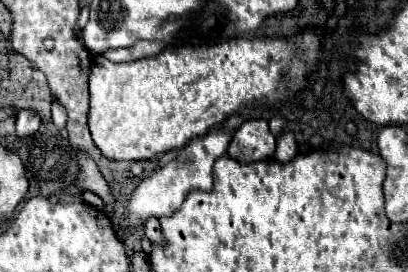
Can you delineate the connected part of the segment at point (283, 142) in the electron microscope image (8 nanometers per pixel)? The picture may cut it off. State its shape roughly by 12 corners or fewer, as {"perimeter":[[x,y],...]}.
{"perimeter":[[293,133],[277,139],[275,159],[291,161],[297,155]]}

